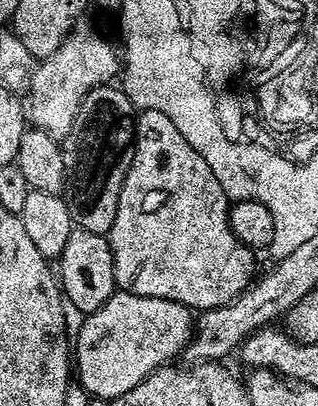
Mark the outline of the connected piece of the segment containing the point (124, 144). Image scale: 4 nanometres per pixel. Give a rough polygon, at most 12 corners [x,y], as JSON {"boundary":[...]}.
{"boundary":[[124,87],[91,89],[60,141],[76,227],[105,236],[131,166]]}

